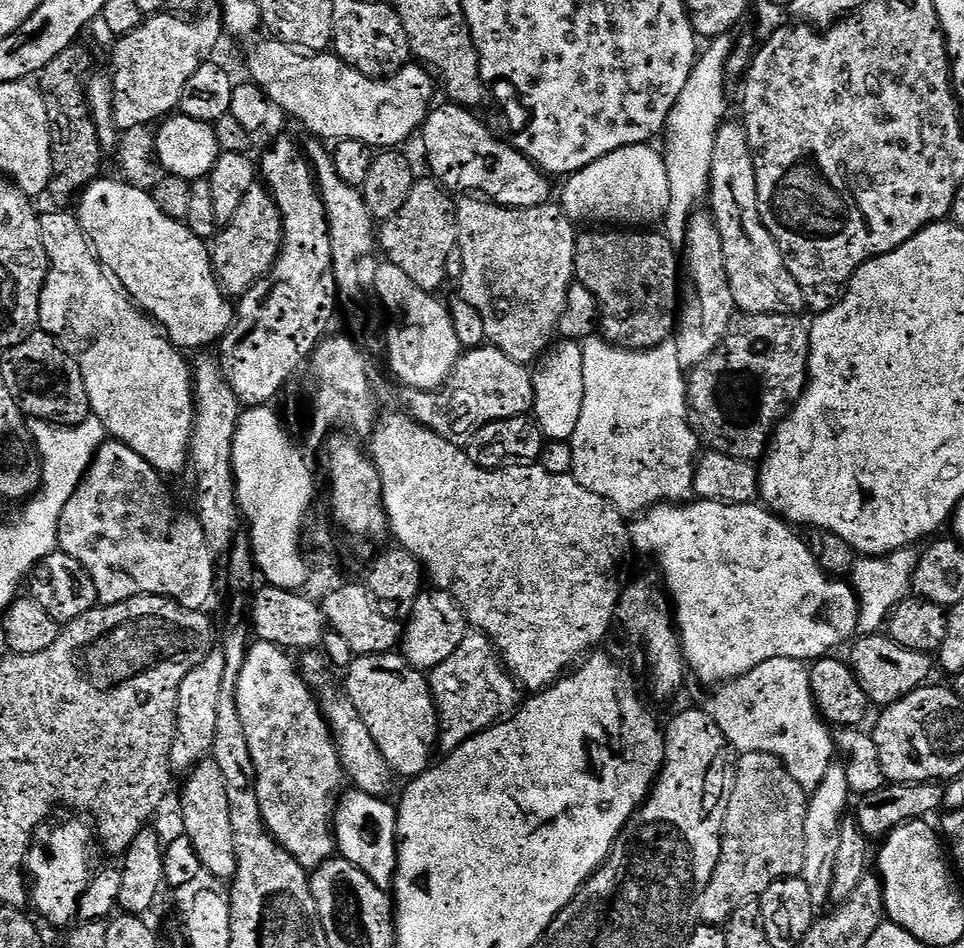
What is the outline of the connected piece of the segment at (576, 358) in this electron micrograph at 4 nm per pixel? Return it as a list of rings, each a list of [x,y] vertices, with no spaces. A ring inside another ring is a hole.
[[[561,339],[549,347],[539,359],[538,368],[533,369],[533,413],[549,441],[569,441],[577,428],[584,397],[583,361],[583,345],[579,341]]]

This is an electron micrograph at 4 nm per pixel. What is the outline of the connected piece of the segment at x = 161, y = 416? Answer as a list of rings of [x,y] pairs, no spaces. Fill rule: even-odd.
[[[56,210],[60,212],[48,212],[43,213],[40,216],[40,229],[42,230],[42,242],[44,243],[44,249],[48,255],[48,277],[44,283],[44,289],[40,295],[40,315],[46,321],[48,320],[77,320],[78,323],[84,324],[84,328],[88,332],[95,332],[97,338],[93,342],[92,346],[88,347],[84,353],[79,353],[78,363],[80,366],[80,373],[84,379],[84,385],[86,386],[86,394],[88,395],[88,401],[92,407],[92,416],[95,419],[102,421],[105,429],[109,433],[112,432],[121,440],[124,444],[129,444],[134,451],[137,452],[139,459],[144,464],[153,464],[156,471],[161,474],[169,474],[168,472],[176,472],[180,467],[187,465],[190,460],[190,445],[194,440],[194,421],[196,419],[196,406],[194,403],[194,372],[188,364],[184,361],[185,353],[181,349],[177,348],[171,340],[168,339],[163,328],[156,323],[150,316],[146,315],[133,301],[130,299],[127,292],[123,291],[115,279],[106,271],[103,263],[98,259],[94,245],[85,236],[84,231],[80,228],[79,219],[75,215],[72,216],[68,212],[62,212],[66,210]]]

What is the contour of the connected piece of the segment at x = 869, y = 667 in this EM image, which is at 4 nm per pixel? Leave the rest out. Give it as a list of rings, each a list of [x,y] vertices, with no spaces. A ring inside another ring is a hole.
[[[864,634],[864,637],[852,648],[850,667],[860,681],[860,686],[865,697],[868,696],[879,706],[887,706],[898,702],[906,694],[925,683],[924,680],[934,668],[934,660],[929,653],[914,648],[907,648],[894,642],[887,634]]]

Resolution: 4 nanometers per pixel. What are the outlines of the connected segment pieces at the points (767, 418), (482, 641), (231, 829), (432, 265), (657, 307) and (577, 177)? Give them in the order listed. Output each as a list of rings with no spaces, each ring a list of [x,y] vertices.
[[[750,312],[733,319],[722,350],[699,361],[687,377],[691,411],[705,416],[716,428],[724,424],[725,445],[739,460],[761,459],[776,425],[804,392],[808,328],[800,318],[783,312]]]
[[[479,630],[469,631],[457,649],[439,666],[431,669],[430,681],[439,713],[438,744],[440,748],[444,747],[445,753],[454,751],[493,724],[501,723],[521,699],[521,689],[502,663],[495,644]]]
[[[201,762],[187,775],[184,793],[180,796],[180,808],[184,811],[183,835],[192,840],[207,875],[217,876],[224,882],[231,881],[236,874],[236,828],[232,824],[233,797],[226,778],[215,762]]]
[[[417,179],[396,214],[383,221],[378,244],[388,251],[387,259],[397,264],[418,287],[435,293],[448,276],[448,259],[457,251],[457,201],[435,179],[427,179]]]
[[[592,230],[596,232],[581,231],[576,238],[576,270],[579,279],[584,287],[589,288],[596,296],[596,303],[600,305],[599,327],[604,328],[603,335],[609,341],[620,346],[627,346],[633,350],[643,350],[653,348],[657,344],[669,339],[668,334],[678,320],[678,308],[676,312],[676,252],[672,249],[672,244],[664,236],[659,236],[656,230]]]
[[[648,144],[614,150],[563,181],[563,215],[569,221],[593,220],[596,226],[656,226],[668,214],[670,178],[659,151]]]

